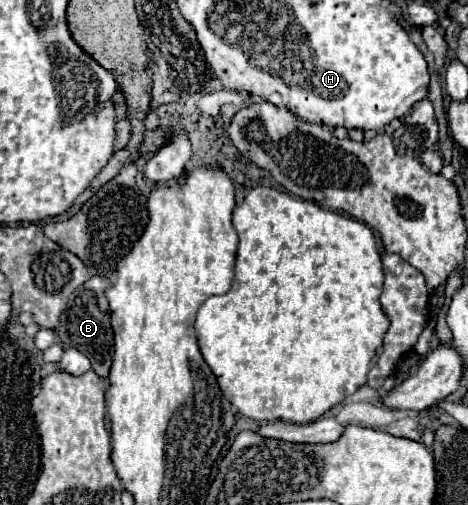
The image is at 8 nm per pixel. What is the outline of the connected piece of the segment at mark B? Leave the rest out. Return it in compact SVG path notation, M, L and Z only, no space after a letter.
M91 277L77 291L73 291L73 295L67 301L67 309L59 319L59 329L55 331L63 347L73 347L91 359L91 369L101 379L109 375L113 361L113 331L109 323L109 305L105 299L105 289L109 285L111 281L105 277Z

